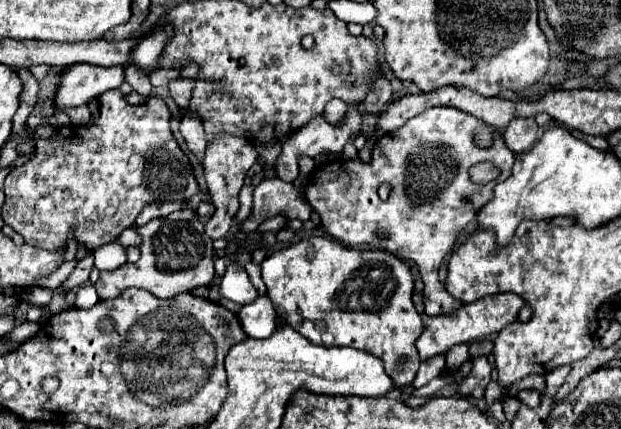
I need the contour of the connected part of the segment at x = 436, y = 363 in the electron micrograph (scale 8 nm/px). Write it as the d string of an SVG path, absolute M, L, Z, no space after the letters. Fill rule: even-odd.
M434 355L426 361L420 363L420 369L418 369L418 375L414 379L414 387L424 387L428 381L432 381L434 377L438 377L438 373L442 371L442 365L446 363L446 355Z

